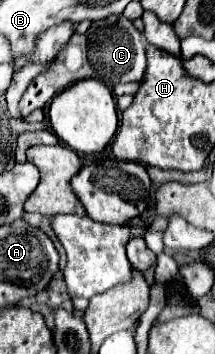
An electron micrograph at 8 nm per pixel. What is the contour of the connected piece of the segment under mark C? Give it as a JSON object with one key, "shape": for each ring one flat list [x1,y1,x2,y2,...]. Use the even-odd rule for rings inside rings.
{"shape":[[109,16,105,20,97,20,91,24,87,34,75,32,67,42,67,46,63,46,61,52,57,54,55,64,29,84,27,92,19,102,19,114,21,118,25,118,33,110,45,108,49,100,53,100,53,96,57,96,59,92,63,92,65,88,73,86,79,80,95,78,95,80,101,80,107,88,113,88,119,82,141,80,145,74,145,68,147,68,145,38,133,26,133,22,127,20,125,16]]}

